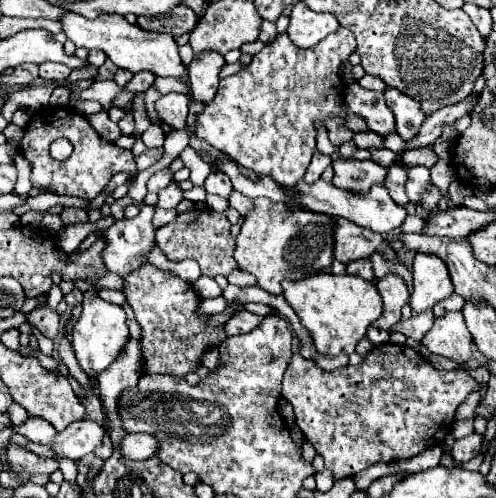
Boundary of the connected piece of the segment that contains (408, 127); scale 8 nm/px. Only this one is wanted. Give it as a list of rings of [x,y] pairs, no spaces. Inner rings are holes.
[[[395,88],[385,90],[385,102],[393,110],[397,134],[403,140],[411,140],[411,136],[415,136],[415,132],[419,132],[419,126],[425,120],[425,114],[421,112],[421,104]]]

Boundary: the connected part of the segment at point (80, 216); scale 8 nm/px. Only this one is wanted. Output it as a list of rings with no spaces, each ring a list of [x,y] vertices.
[[[67,208],[63,214],[61,214],[65,226],[71,226],[75,222],[87,222],[87,212],[81,210],[81,208]]]

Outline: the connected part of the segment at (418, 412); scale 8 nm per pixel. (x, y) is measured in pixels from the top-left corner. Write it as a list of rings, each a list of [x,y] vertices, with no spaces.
[[[399,344],[375,346],[359,366],[345,366],[333,372],[325,372],[313,360],[295,354],[283,376],[283,398],[293,406],[297,426],[317,454],[323,456],[325,468],[333,472],[335,480],[349,478],[377,462],[409,460],[435,444],[443,444],[451,432],[457,406],[477,388],[477,382],[463,370],[435,370],[419,352]]]

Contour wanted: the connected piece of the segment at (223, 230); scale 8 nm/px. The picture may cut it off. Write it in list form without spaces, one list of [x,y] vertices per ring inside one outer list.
[[[195,208],[191,212],[179,214],[175,220],[159,228],[155,232],[155,244],[173,262],[181,262],[185,258],[197,260],[205,276],[211,276],[211,278],[215,278],[217,274],[229,276],[237,268],[237,262],[233,258],[235,240],[231,238],[229,228],[231,224],[223,212],[215,212],[211,208],[203,208],[203,210]]]

